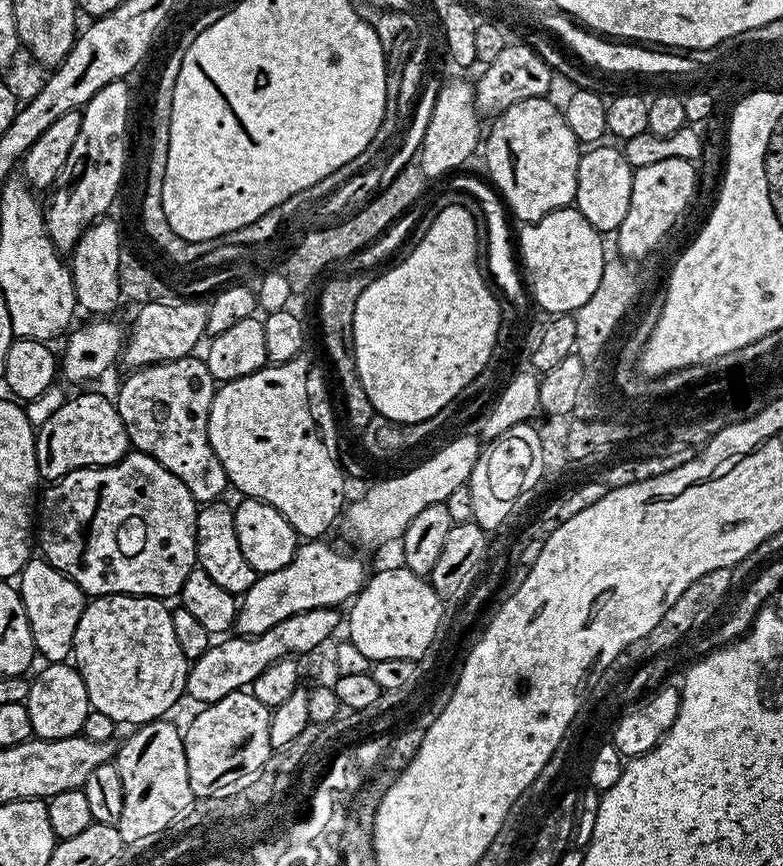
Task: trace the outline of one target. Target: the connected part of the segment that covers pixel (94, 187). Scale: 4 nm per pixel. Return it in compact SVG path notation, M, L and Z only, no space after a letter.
M115 80L102 86L102 90L98 90L98 94L94 94L94 98L90 98L90 102L85 104L80 112L82 126L78 130L78 138L74 141L74 146L70 146L70 154L59 176L55 177L54 187L50 192L52 201L46 204L44 214L48 236L52 239L56 251L61 254L71 253L84 231L97 220L109 215L108 207L115 202L116 195L120 192L124 167L128 164L128 111L132 108L132 96L126 85L124 80Z

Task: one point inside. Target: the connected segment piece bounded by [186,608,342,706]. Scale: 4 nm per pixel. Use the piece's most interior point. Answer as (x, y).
(232, 666)

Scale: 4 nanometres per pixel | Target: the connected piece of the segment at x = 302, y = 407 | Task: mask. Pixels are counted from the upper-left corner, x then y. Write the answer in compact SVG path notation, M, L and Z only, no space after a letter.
M301 354L285 364L268 364L259 368L254 374L246 374L237 380L225 380L217 387L216 397L212 399L210 406L210 418L208 419L208 433L210 434L210 446L214 446L214 454L222 462L222 466L228 475L229 485L233 489L244 492L245 497L253 500L261 500L274 510L278 510L290 522L290 526L300 538L320 538L325 535L328 527L337 523L338 517L345 507L343 498L343 480L345 469L340 469L340 456L336 453L336 420L332 417L332 404L328 401L328 384L324 381L324 372L308 357Z

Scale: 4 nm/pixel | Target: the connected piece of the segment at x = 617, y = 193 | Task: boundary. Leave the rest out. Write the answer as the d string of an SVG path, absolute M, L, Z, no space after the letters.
M589 147L581 155L578 162L574 204L580 209L586 222L590 222L590 226L594 226L597 232L612 234L622 226L622 218L626 218L626 210L630 210L630 190L634 169L619 147L604 147Z

